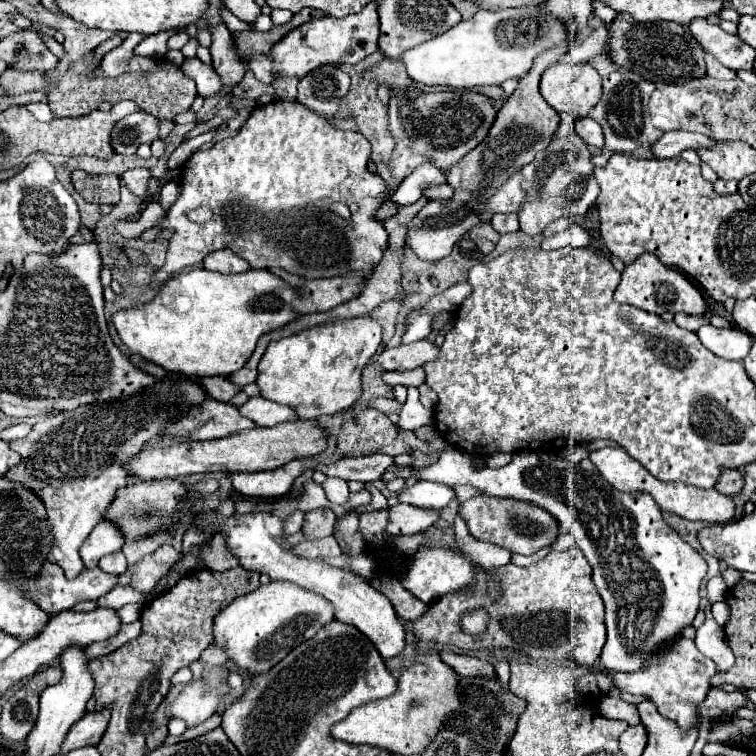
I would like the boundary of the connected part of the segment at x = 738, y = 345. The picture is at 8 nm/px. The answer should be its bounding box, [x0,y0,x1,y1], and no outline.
[698,324,752,360]

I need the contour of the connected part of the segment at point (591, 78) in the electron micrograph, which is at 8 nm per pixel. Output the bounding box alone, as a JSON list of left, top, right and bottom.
[540,64,602,116]

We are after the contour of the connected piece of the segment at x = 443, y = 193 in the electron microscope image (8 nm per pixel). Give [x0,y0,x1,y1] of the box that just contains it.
[424,184,454,200]

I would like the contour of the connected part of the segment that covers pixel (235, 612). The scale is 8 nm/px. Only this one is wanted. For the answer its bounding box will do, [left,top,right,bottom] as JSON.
[212,582,334,676]

